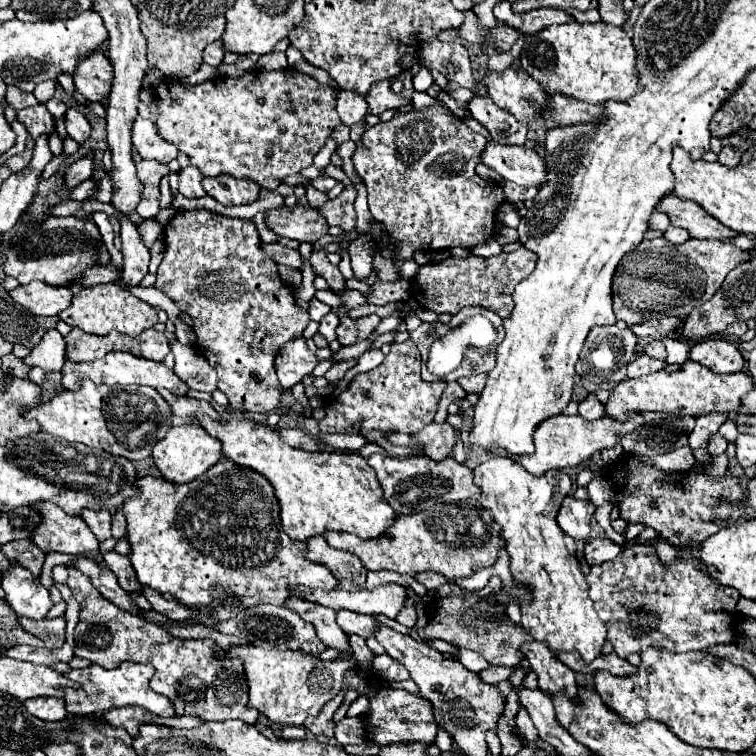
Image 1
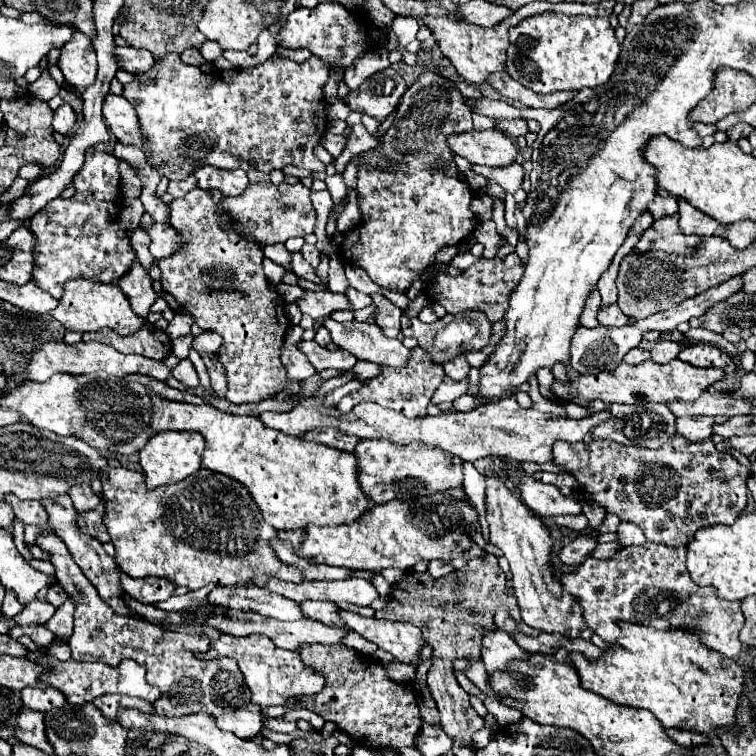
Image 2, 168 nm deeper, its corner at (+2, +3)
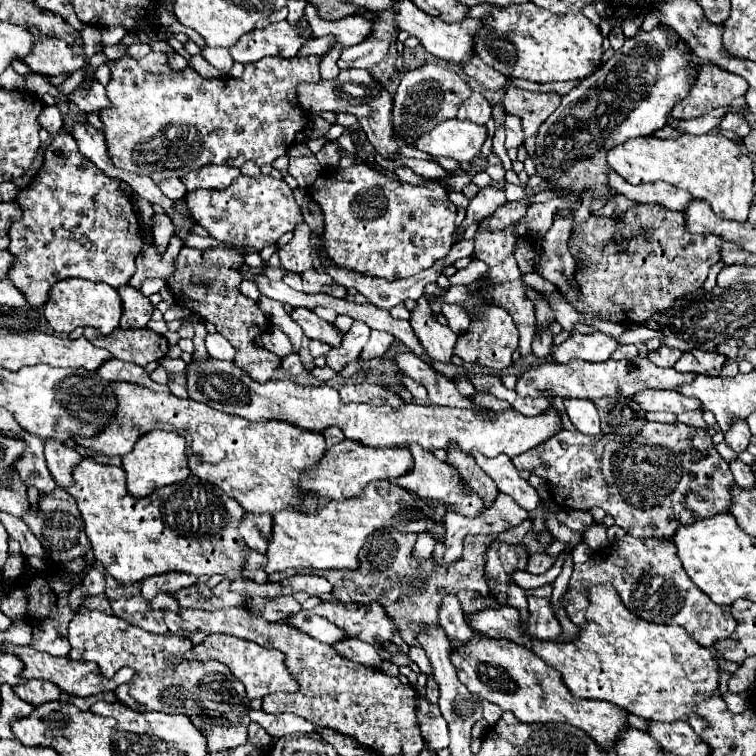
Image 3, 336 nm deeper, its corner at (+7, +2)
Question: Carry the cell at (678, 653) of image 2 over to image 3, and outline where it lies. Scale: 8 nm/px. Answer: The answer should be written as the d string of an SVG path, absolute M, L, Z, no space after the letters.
M593 586L589 590L591 604L587 608L587 624L583 632L573 642L541 642L531 640L529 648L543 658L549 666L561 672L565 686L571 690L575 698L591 698L613 702L623 710L629 710L635 716L641 716L651 722L675 722L687 720L693 710L697 710L697 702L705 702L705 698L717 696L719 692L719 666L711 650L697 646L693 638L685 632L683 626L677 624L651 624L647 620L631 614L617 592L611 586Z

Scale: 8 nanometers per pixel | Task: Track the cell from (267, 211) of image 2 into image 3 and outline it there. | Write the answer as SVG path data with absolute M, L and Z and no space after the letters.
M239 176L225 190L193 190L187 192L187 206L193 220L199 222L215 240L229 242L237 248L263 250L275 244L285 232L293 232L297 224L305 222L303 212L285 180L273 176Z

